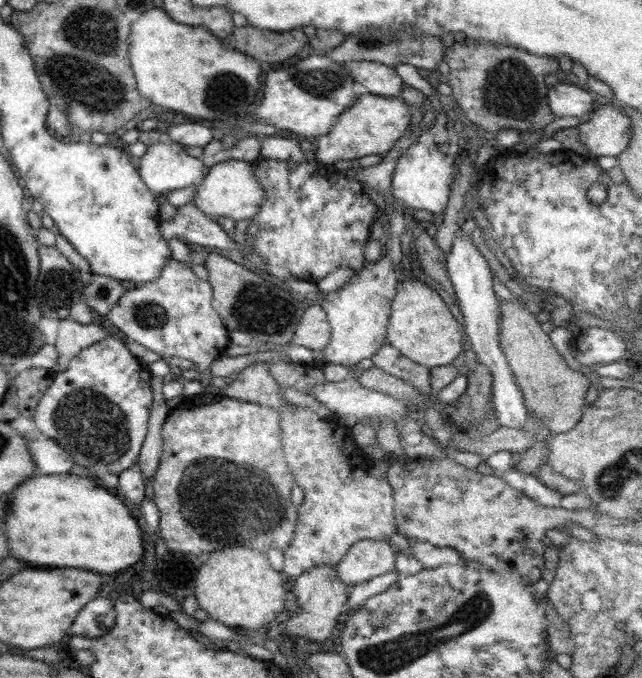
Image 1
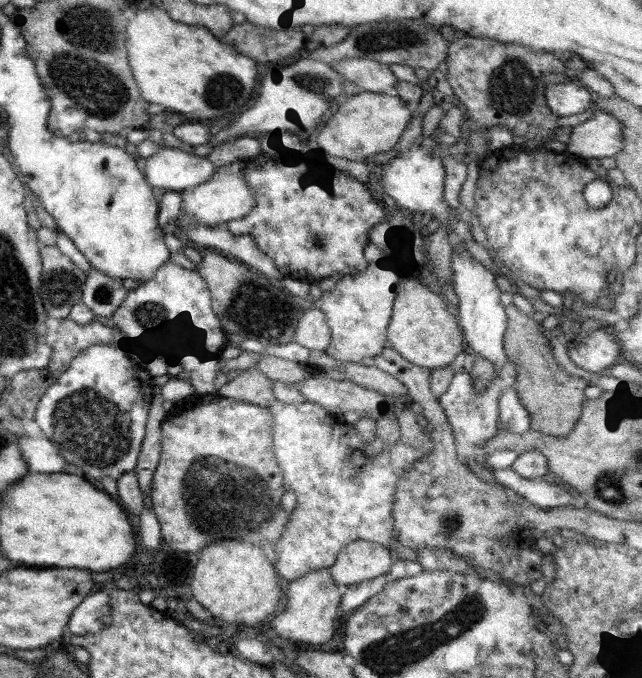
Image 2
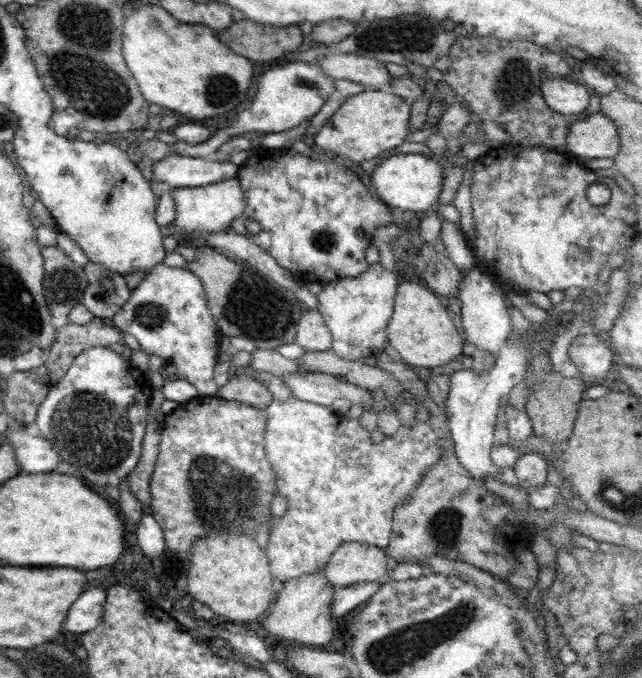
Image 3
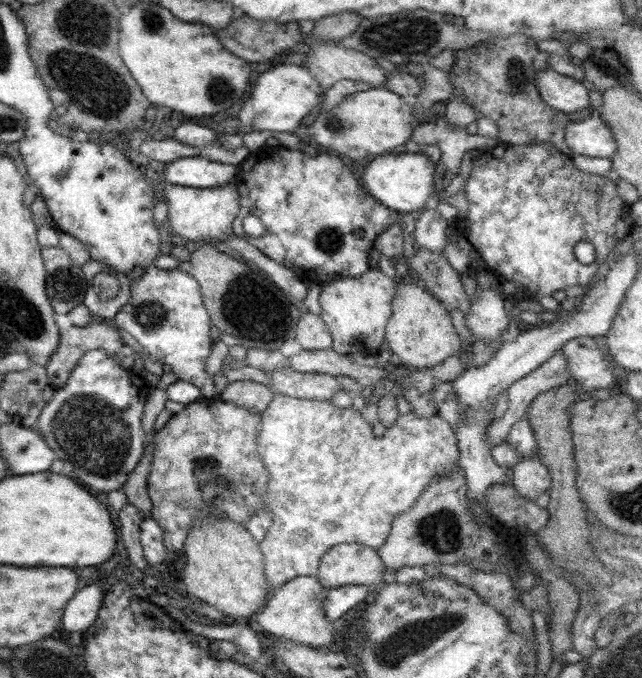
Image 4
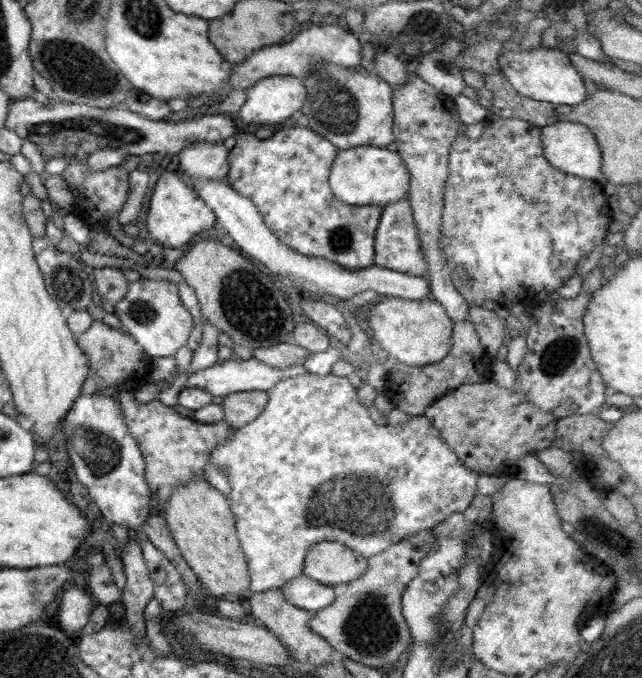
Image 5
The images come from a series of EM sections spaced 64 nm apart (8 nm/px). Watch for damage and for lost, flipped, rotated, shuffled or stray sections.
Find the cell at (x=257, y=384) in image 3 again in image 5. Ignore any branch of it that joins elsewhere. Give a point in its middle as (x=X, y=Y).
(x=239, y=409)

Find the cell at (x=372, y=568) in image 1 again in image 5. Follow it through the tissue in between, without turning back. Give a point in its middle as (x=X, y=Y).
(x=330, y=563)

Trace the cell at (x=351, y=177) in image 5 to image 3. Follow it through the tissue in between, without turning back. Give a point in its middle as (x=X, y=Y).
(x=413, y=182)

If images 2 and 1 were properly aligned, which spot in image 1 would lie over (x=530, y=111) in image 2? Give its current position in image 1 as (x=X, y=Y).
(x=530, y=111)

